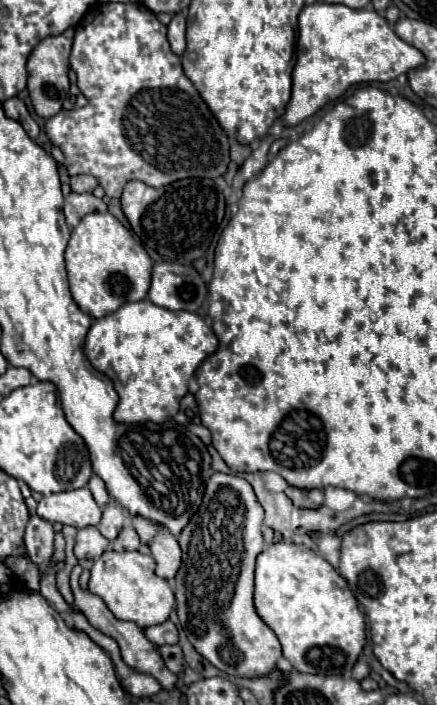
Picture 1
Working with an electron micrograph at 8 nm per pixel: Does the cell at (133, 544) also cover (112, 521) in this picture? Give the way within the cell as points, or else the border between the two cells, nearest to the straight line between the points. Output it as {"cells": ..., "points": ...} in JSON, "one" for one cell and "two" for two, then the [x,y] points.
{"cells":"two","points":[[111,544],[113,543],[113,540],[117,538],[119,532],[121,532],[121,530],[124,528],[124,525],[128,521]]}

